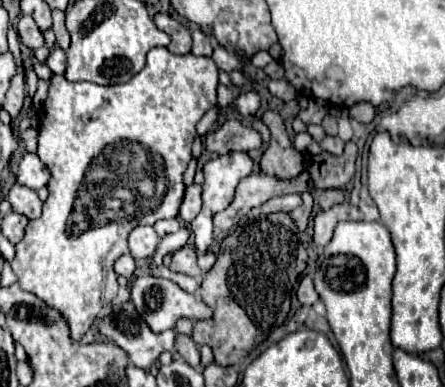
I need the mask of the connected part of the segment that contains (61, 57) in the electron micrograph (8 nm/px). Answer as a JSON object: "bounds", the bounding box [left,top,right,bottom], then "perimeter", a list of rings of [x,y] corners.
{"bounds":[45,46,65,74],"perimeter":[[[55,46],[55,48],[51,50],[51,54],[47,56],[45,64],[51,68],[51,72],[63,74],[63,70],[65,70],[65,52],[63,52],[59,46]]]}

